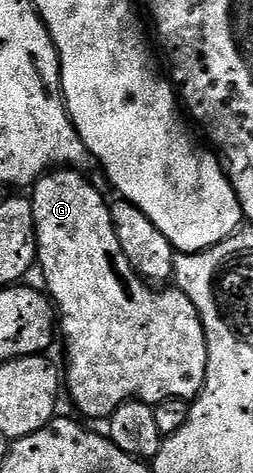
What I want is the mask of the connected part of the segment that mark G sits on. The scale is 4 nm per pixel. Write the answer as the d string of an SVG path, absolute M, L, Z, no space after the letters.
M62 166L57 170L51 170L41 176L37 184L33 185L32 203L34 205L34 221L38 231L38 259L37 263L42 264L42 276L46 279L44 285L51 301L56 305L57 315L60 317L60 332L66 335L66 360L70 365L64 368L64 384L68 389L68 396L74 399L74 404L86 416L94 420L105 421L120 407L127 404L129 400L141 400L143 404L156 405L165 400L188 400L193 401L202 395L206 380L210 374L210 355L208 354L208 342L206 341L206 330L202 325L200 314L196 306L176 286L162 286L157 292L157 287L151 286L139 276L136 269L128 262L128 258L120 250L120 242L116 238L116 230L112 222L110 204L102 197L102 192L86 176L81 176L81 171L71 170Z

